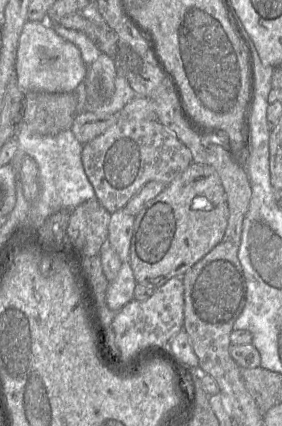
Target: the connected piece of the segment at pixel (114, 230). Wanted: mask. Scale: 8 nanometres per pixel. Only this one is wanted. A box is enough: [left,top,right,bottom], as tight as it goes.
[108,209,135,262]

